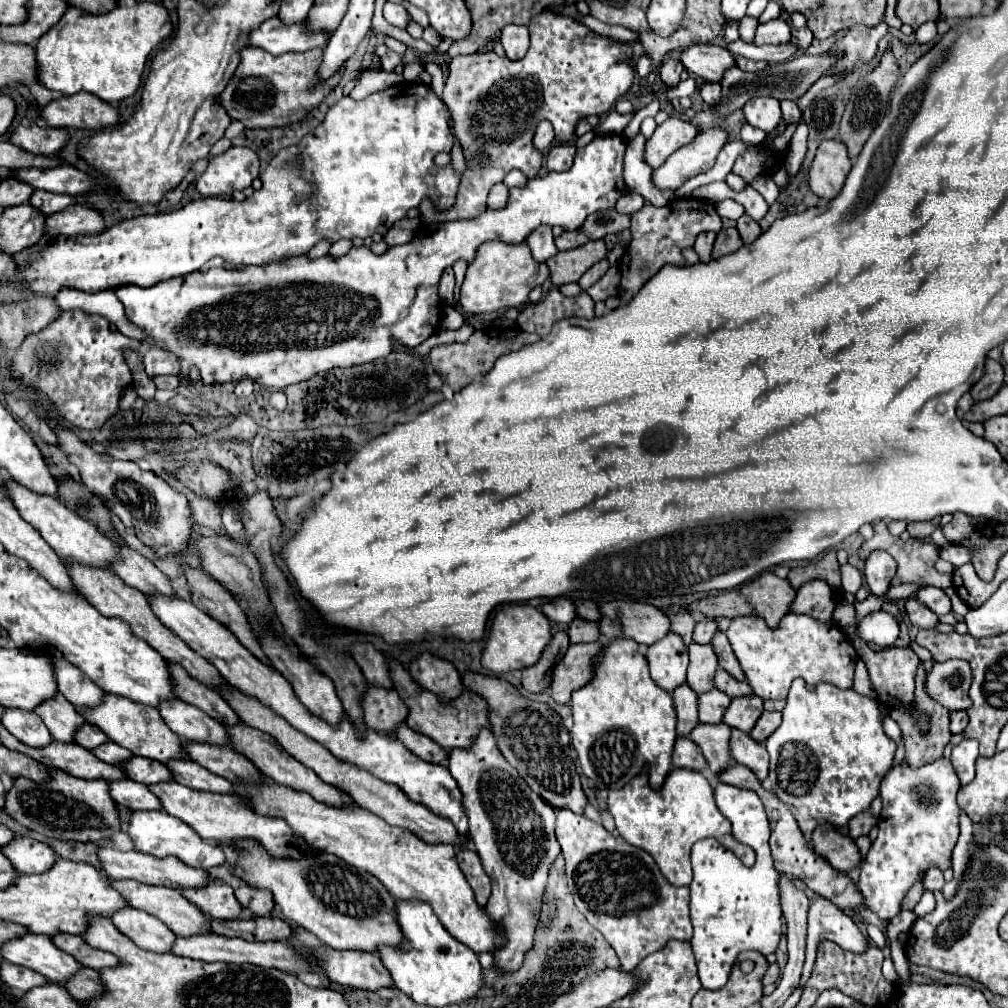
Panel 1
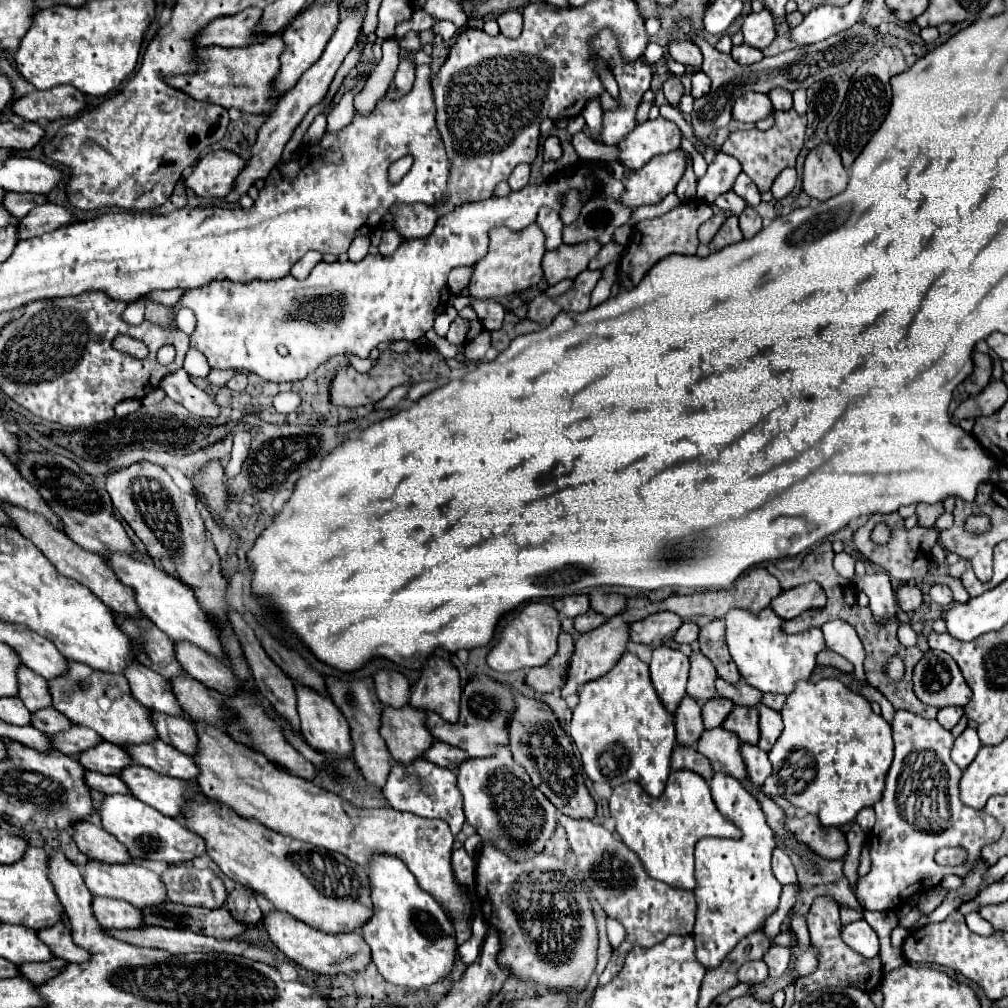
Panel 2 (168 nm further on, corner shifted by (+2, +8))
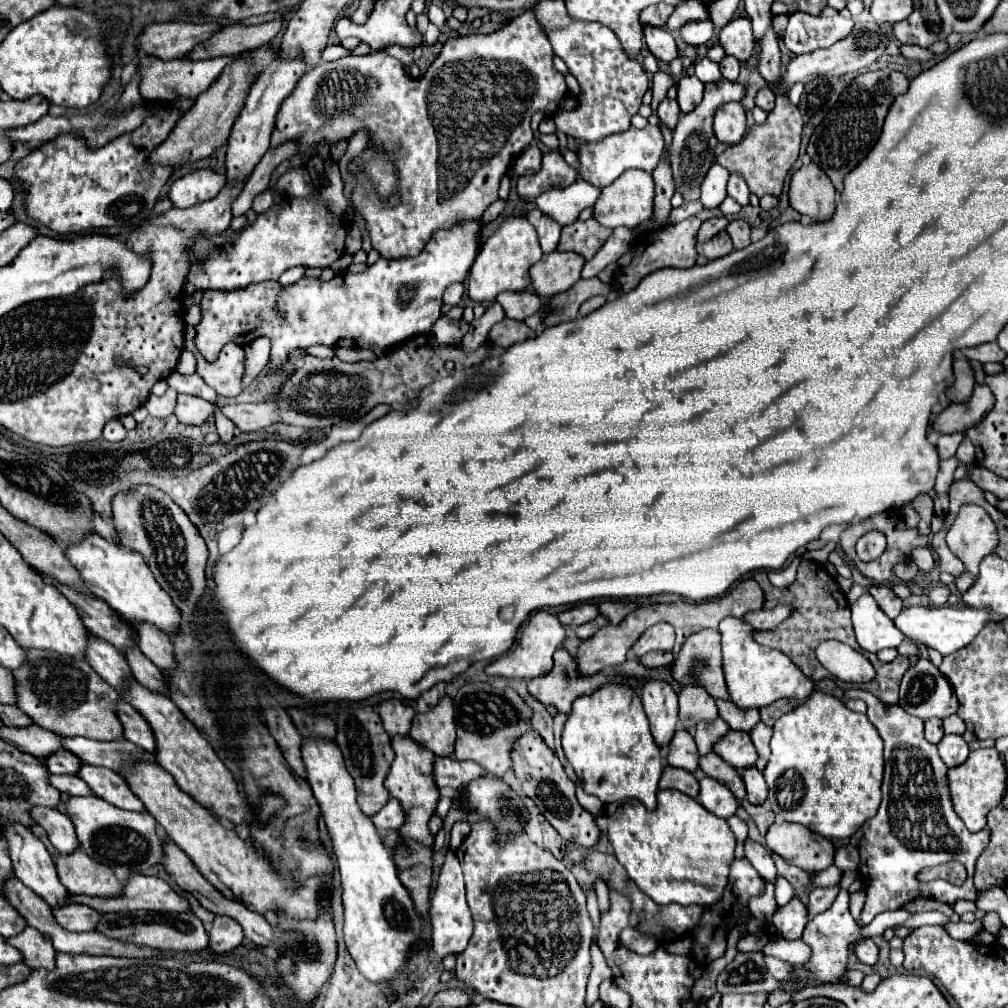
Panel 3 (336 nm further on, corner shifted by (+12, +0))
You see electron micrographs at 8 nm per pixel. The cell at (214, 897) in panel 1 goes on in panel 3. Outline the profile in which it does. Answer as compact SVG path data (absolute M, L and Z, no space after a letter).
M133 874L119 898L79 898L69 896L69 902L93 906L99 912L119 910L153 910L153 912L187 912L187 898L179 896L163 878Z

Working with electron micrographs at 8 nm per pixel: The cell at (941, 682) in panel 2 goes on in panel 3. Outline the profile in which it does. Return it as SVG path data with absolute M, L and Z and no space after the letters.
M919 658L917 664L909 666L901 680L899 706L921 720L929 718L947 718L957 712L957 696L939 672L939 668L925 658Z

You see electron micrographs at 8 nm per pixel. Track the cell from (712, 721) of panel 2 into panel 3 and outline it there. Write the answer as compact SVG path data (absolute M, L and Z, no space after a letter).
M715 718L715 720L709 720L709 722L699 722L695 726L695 742L697 742L697 748L699 748L699 754L707 754L713 750L713 744L723 736L727 734L729 726L727 722L723 722L723 718Z

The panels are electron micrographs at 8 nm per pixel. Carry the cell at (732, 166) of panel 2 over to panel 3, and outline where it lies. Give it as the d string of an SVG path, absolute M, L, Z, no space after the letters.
M713 164L709 168L709 172L703 178L701 196L699 196L699 202L703 204L703 208L717 208L725 200L727 180L729 180L727 168L723 168L721 164Z

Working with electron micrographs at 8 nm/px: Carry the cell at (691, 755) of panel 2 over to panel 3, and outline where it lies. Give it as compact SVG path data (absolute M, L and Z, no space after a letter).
M665 766L661 782L659 782L659 788L661 790L673 788L673 790L679 790L679 792L691 796L691 798L697 798L697 794L699 794L699 780L689 770L675 768L675 766Z

